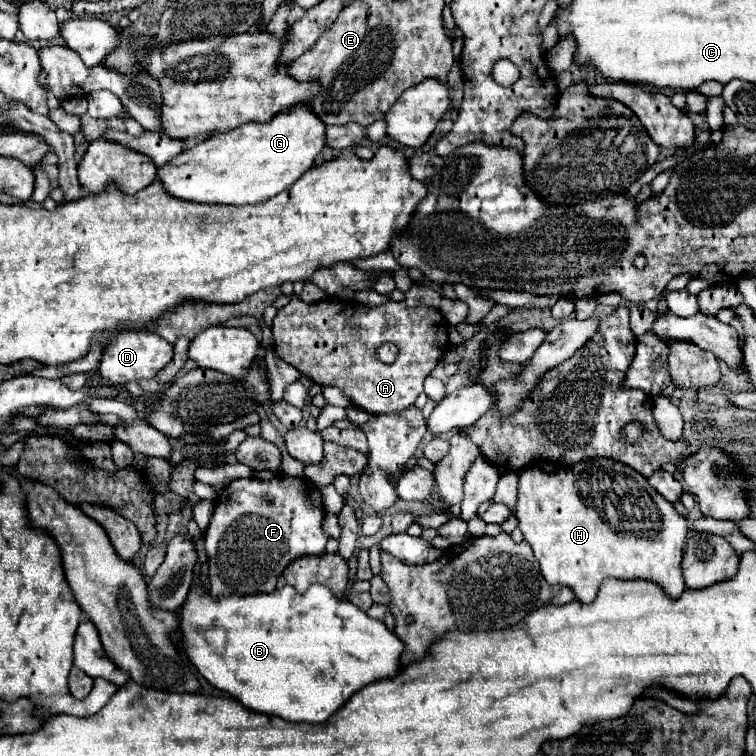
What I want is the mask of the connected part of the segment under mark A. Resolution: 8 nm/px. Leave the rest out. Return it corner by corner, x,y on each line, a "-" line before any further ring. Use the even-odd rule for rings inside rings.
292,298
288,306
280,308
274,322
272,322
272,338
276,354
308,376
312,382
320,386
338,386
354,406
370,412
370,414
386,414
386,412
400,412
412,406
422,392
424,378
438,366
442,360
444,350
448,350
448,322
440,310
430,306
416,306
408,308
404,302
386,302
382,306
370,308
362,306
360,316
354,314
344,318
344,308
328,308
328,298
316,304
306,304
300,298
-
382,342
394,342
398,346
398,358
392,364
382,364
376,358
376,348

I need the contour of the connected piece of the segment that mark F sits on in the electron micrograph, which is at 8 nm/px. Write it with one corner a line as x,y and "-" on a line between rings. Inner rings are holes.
280,474
274,480
240,478
230,482
216,500
214,516
206,528
206,554
210,560
210,592
218,594
254,594
276,590
276,580
282,570
298,556
318,556
324,552
328,534
322,530
324,522
324,502
322,494
314,484
304,478
294,478
-
270,494
274,500
266,502
262,496

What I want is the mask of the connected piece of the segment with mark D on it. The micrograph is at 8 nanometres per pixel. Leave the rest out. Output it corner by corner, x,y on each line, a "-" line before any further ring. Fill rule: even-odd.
120,332
104,346
98,370
100,376
114,386
138,382
142,378
148,380
154,378
172,360
172,354
174,354
172,344
154,332

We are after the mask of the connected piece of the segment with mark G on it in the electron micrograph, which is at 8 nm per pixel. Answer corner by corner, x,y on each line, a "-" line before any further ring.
306,106
278,114
266,124
242,124
228,132
214,132
158,168
158,182
178,200
202,204
258,204
290,188
324,148
322,120

